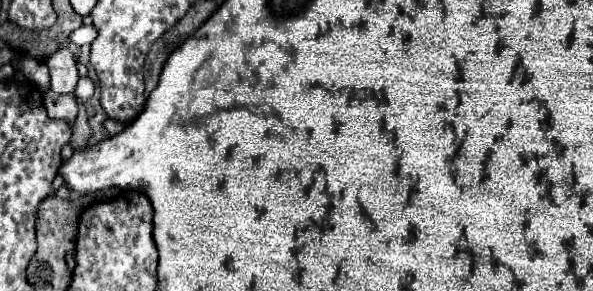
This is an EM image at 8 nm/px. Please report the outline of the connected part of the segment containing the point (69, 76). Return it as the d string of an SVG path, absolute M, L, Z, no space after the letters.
M58 49L54 55L48 57L50 69L50 91L54 93L72 93L78 83L76 59L68 49Z

